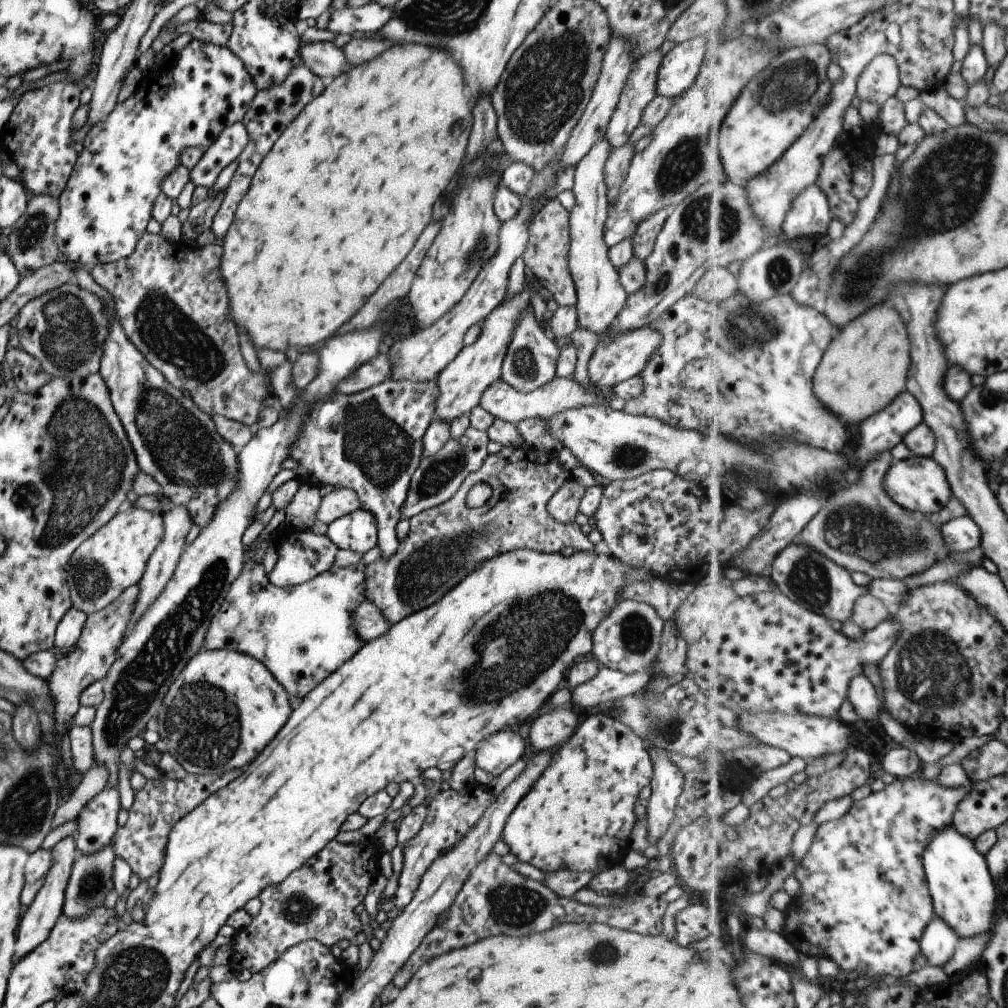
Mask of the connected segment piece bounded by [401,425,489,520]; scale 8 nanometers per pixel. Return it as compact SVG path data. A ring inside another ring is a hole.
M470 425L460 438L454 439L450 436L448 442L442 444L442 448L438 452L421 457L418 468L416 468L411 478L409 491L404 506L402 506L401 518L411 519L423 510L450 500L460 490L462 482L484 464L486 457L489 455L486 449L488 441L489 436L486 431L478 430Z

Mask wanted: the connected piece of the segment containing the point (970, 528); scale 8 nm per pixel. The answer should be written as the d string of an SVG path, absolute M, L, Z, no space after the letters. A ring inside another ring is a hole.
M969 514L956 520L951 520L944 526L944 538L948 540L953 554L977 551L982 547L983 530L977 520Z

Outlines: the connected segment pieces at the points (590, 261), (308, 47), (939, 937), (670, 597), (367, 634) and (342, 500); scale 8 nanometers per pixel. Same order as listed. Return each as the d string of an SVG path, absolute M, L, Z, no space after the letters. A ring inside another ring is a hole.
M606 138L598 140L577 164L572 188L576 204L569 212L571 241L568 258L577 294L577 324L597 335L608 328L627 301L627 294L620 284L617 270L610 264L609 248L604 242L604 222L610 205L604 167L611 155L610 145Z
M300 40L299 53L306 68L316 74L316 78L331 81L350 68L344 52L328 41L306 42Z
M936 915L922 939L922 952L928 960L928 965L945 969L948 962L956 956L960 939L960 934L956 934L954 926Z
M661 577L652 580L632 580L622 588L622 599L640 600L656 609L663 620L672 618L680 604L692 594L695 583L666 582Z
M366 599L356 610L354 610L354 630L358 632L358 638L362 642L374 640L382 636L392 624L382 616L382 612L376 608L376 605Z
M334 489L321 497L320 508L316 512L317 519L324 524L333 523L341 516L362 508L358 494L350 489Z

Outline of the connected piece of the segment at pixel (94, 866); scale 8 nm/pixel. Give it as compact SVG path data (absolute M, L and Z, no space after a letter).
M114 841L108 846L100 848L94 854L80 855L76 863L72 865L71 875L66 884L64 908L62 912L68 918L82 918L88 916L94 908L104 904L104 898L113 890L112 874L114 873L114 858L117 854L114 852Z

